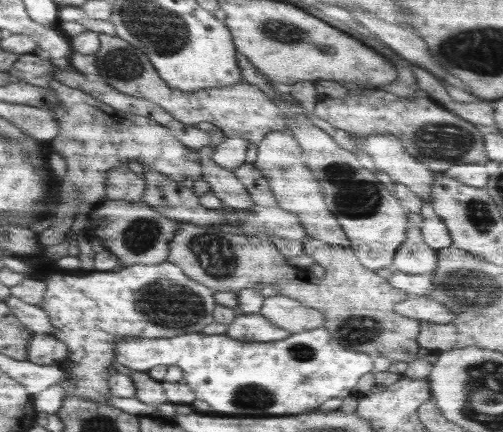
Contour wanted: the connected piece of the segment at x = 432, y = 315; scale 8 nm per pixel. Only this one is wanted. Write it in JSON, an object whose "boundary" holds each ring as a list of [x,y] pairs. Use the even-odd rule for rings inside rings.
{"boundary":[[[426,295],[405,298],[394,306],[394,311],[402,317],[437,324],[447,324],[456,317],[456,314],[453,314],[445,304],[430,299]]]}

